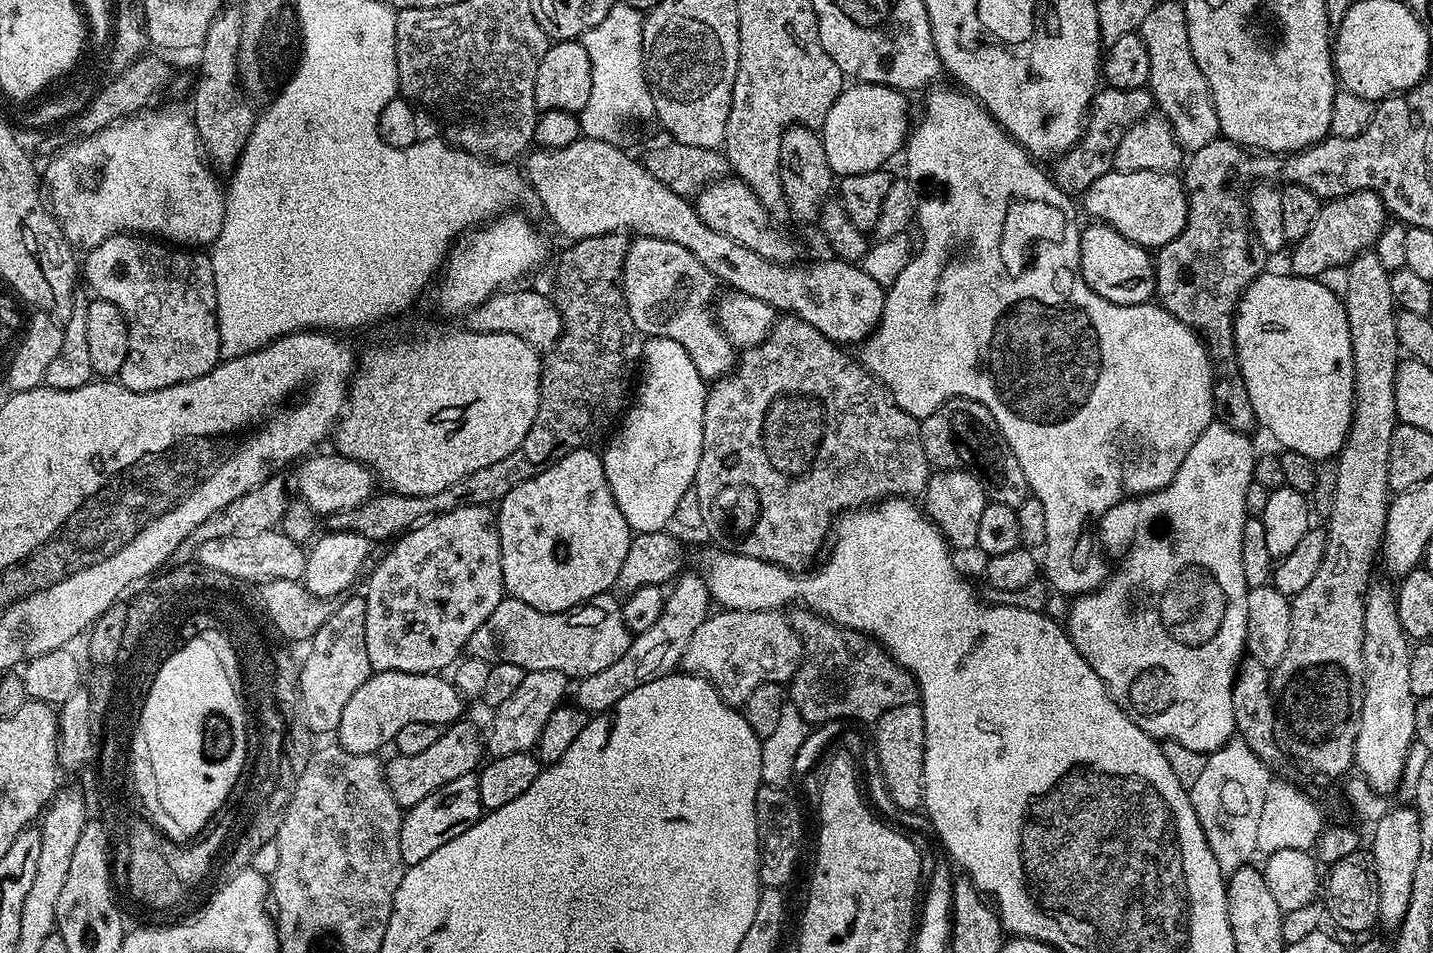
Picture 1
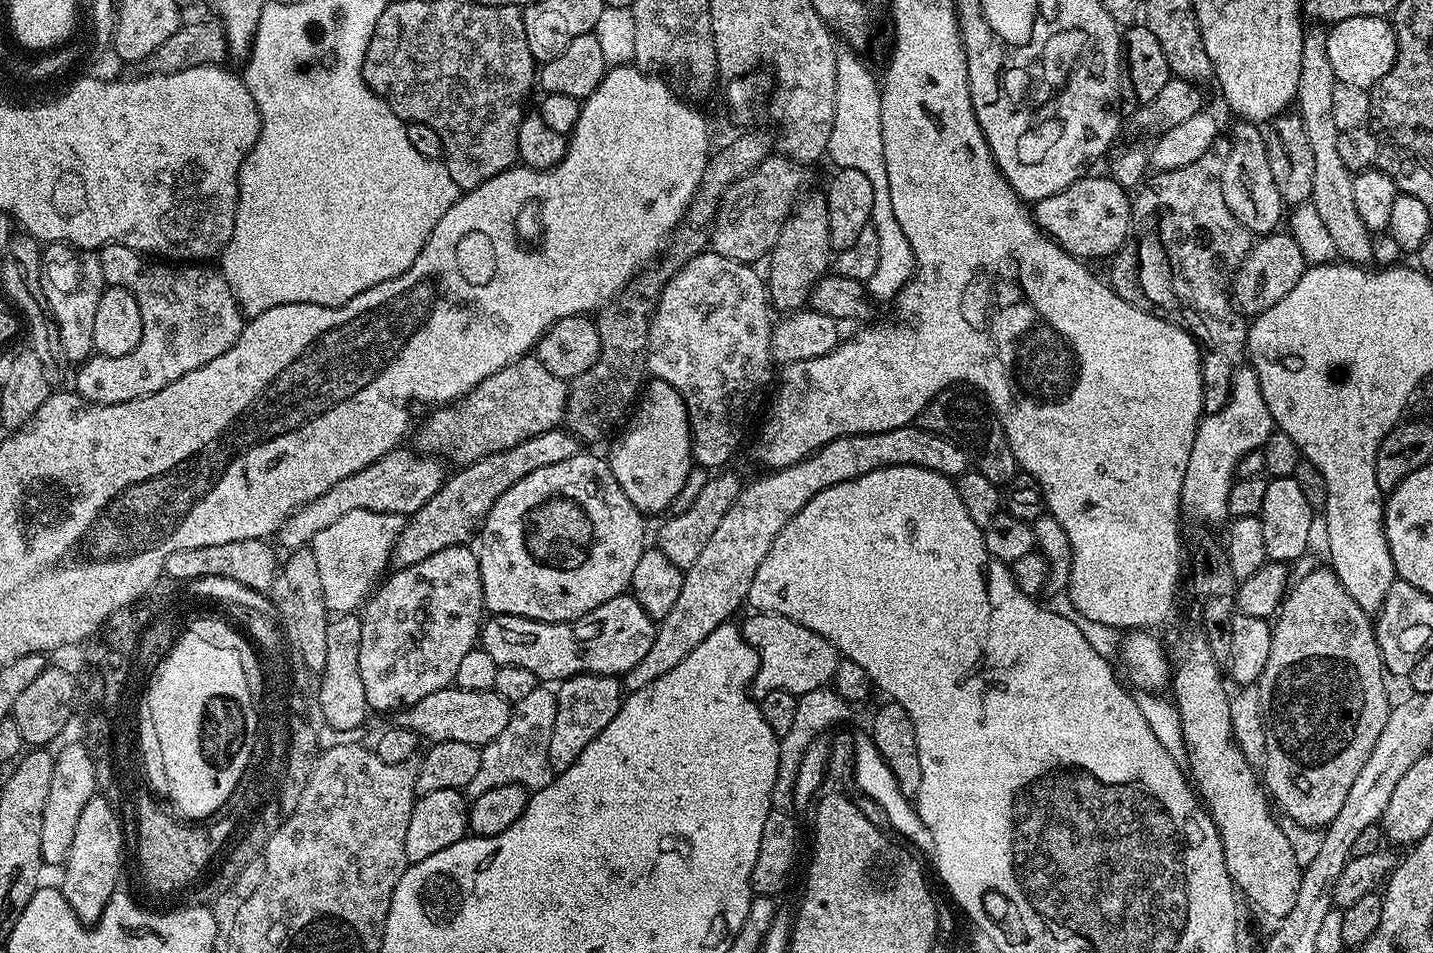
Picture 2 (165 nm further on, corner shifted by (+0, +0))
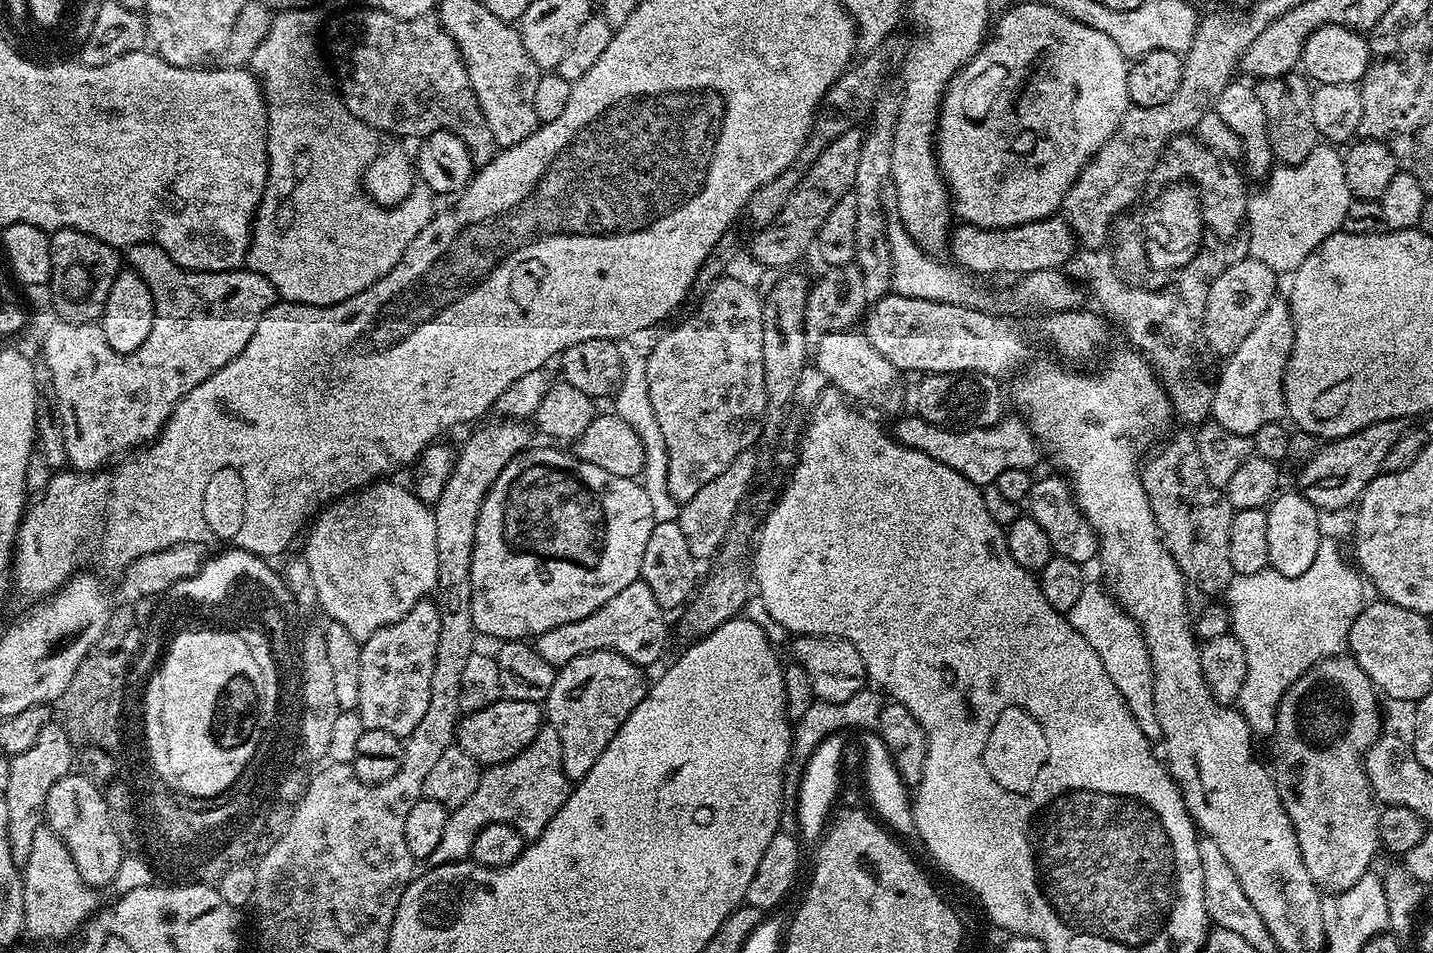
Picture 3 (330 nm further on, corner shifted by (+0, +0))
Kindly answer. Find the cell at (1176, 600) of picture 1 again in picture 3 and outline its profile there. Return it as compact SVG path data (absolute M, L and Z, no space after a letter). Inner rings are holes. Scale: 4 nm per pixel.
M1273 298L1262 314L1258 326L1242 338L1242 346L1223 361L1216 381L1214 406L1211 419L1226 430L1243 436L1254 435L1267 424L1285 419L1284 410L1284 368L1292 352L1294 326L1292 309L1283 299Z

